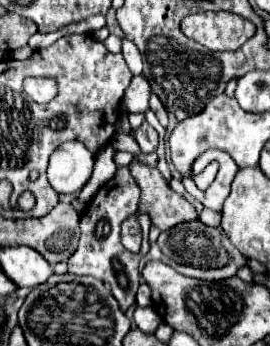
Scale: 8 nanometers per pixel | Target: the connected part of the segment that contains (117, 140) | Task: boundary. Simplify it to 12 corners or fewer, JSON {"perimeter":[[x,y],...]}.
{"perimeter":[[117,133],[111,139],[116,152],[140,152],[133,135]]}

